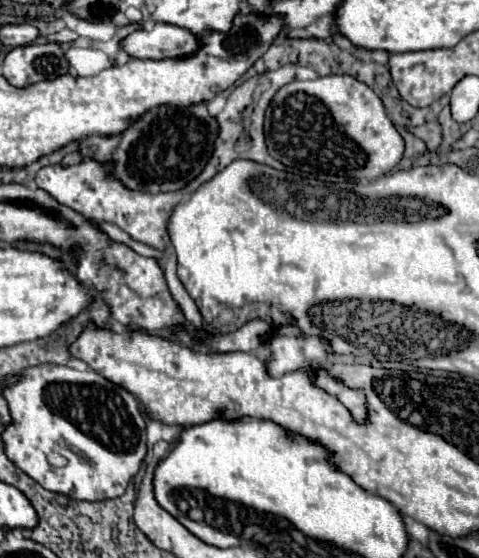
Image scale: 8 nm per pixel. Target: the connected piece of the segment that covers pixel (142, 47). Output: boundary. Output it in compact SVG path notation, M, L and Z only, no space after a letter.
M154 24L152 30L136 30L120 40L120 48L132 58L182 58L198 50L196 34L174 24Z

